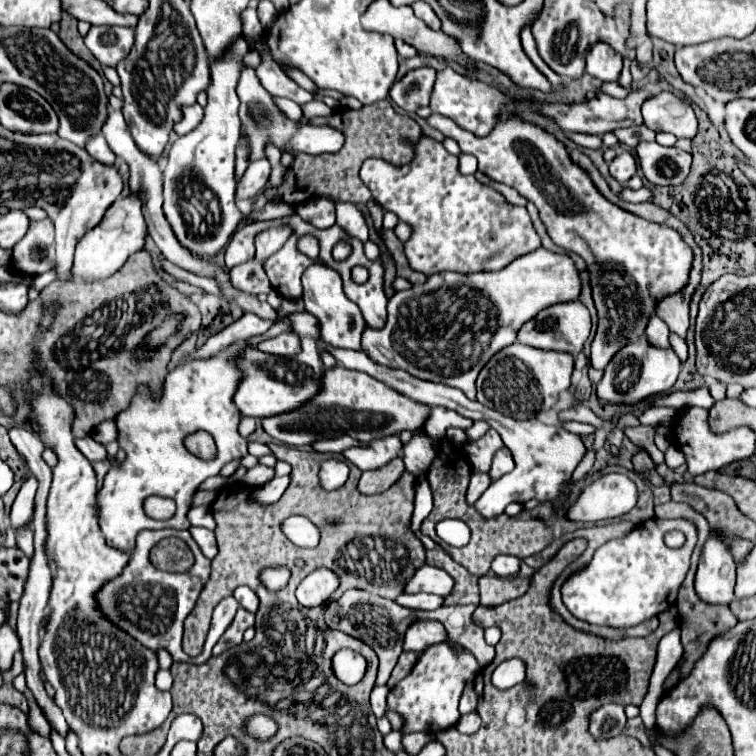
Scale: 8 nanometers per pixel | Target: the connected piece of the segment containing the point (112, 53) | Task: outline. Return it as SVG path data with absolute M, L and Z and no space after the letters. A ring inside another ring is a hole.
M92 26L84 40L100 64L116 66L128 56L134 44L134 30L124 26Z

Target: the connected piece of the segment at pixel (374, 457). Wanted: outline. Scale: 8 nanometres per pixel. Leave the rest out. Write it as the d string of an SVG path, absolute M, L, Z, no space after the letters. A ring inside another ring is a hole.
M390 436L370 442L368 448L348 448L342 454L348 462L358 466L360 470L374 470L388 464L392 458L400 456L400 452L402 452L402 444L398 436Z

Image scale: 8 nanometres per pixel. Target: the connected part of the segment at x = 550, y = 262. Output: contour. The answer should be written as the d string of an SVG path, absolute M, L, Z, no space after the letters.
M538 248L498 272L476 272L476 274L458 274L442 272L432 274L422 286L396 292L388 302L388 322L382 330L366 328L362 336L362 350L374 358L374 362L384 366L394 366L410 372L416 378L442 382L454 388L460 388L468 398L476 398L476 376L482 366L504 346L516 342L516 334L524 322L534 318L540 310L558 304L576 300L580 294L580 278L574 262L566 254L554 254L544 248Z

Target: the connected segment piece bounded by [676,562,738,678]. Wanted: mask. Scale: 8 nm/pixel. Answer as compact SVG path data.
M692 562L690 564L690 570L688 570L688 576L686 576L686 582L682 584L680 588L680 594L678 594L678 612L680 612L680 628L682 628L682 646L684 646L684 656L686 656L686 662L680 670L680 676L684 678L686 674L690 674L694 662L704 654L710 638L714 638L714 634L720 634L724 630L728 630L730 626L734 626L738 620L736 616L732 614L730 606L714 606L714 604L706 604L698 598L696 590L694 590L694 574L696 574L696 564Z

